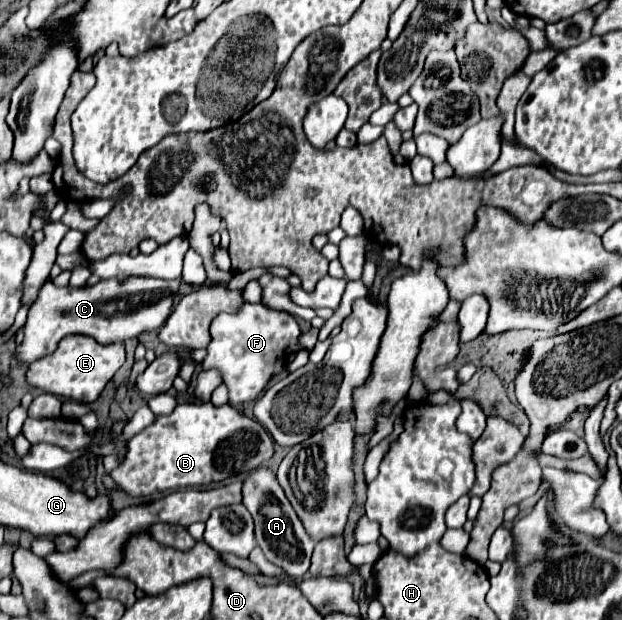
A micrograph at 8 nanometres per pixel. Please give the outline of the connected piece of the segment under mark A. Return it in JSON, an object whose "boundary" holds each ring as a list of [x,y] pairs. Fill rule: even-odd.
{"boundary":[[[260,467],[258,471],[250,473],[248,479],[244,481],[242,489],[242,503],[244,507],[252,513],[254,525],[256,525],[256,541],[258,547],[262,549],[264,557],[274,563],[274,565],[284,565],[284,571],[292,577],[302,577],[308,571],[310,565],[310,555],[314,549],[314,541],[306,535],[298,515],[290,507],[290,501],[286,499],[282,487],[276,481],[276,475],[270,469]],[[284,561],[284,563],[282,563]]]}

